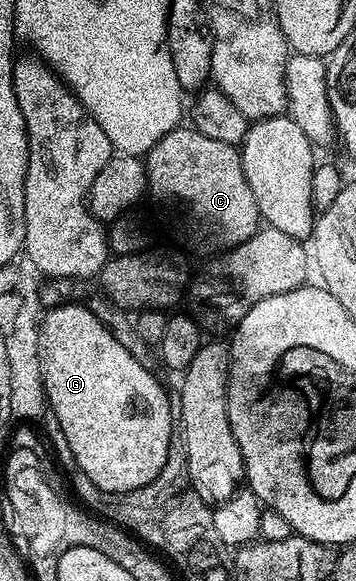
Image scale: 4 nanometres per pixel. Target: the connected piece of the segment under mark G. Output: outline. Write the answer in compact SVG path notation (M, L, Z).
M63 303L42 316L39 364L49 411L59 422L58 430L72 450L76 468L83 471L93 485L107 491L139 490L161 473L169 450L171 415L168 392L155 380L156 372L145 369L94 315L90 306Z

